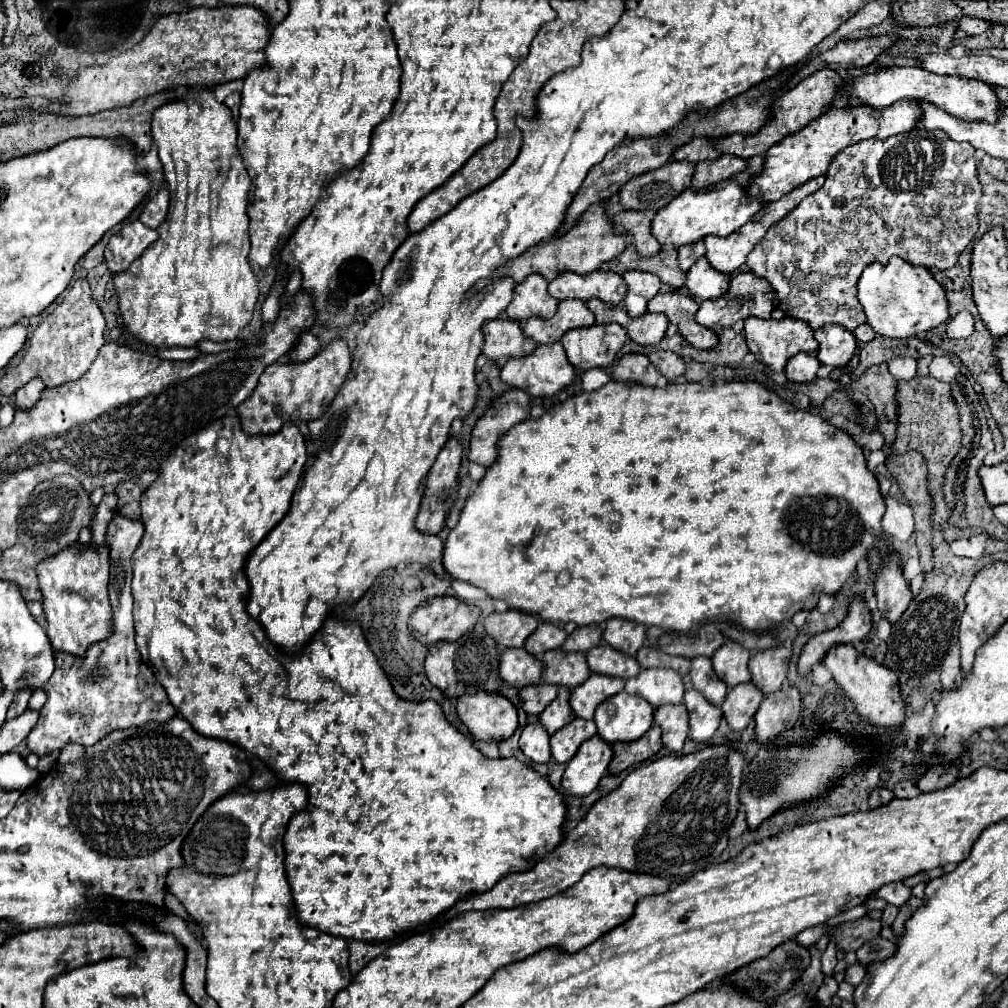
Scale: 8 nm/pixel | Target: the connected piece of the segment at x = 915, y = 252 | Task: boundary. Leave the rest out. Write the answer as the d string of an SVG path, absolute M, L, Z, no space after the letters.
M919 127L911 129L909 133L893 135L885 141L865 139L865 141L859 141L855 145L849 145L849 147L845 147L845 151L839 151L837 157L833 157L833 161L829 165L829 171L825 175L827 177L825 185L819 191L815 191L813 195L805 197L797 209L789 211L779 223L775 223L765 233L761 243L757 243L757 247L747 255L745 265L749 267L751 273L755 273L757 277L763 277L771 283L771 287L775 291L775 307L781 309L787 317L801 319L801 321L809 323L813 329L819 329L823 325L833 323L833 325L843 325L849 331L855 331L859 325L863 325L867 321L865 313L863 313L863 307L857 299L857 281L859 281L861 271L869 263L875 263L875 261L887 263L889 257L901 257L901 259L909 261L911 265L927 267L931 273L939 273L939 271L951 269L957 263L963 249L975 237L975 233L977 233L977 211L979 211L979 199L983 197L983 187L981 187L979 177L977 177L977 163L975 163L973 153L975 153L975 149L969 143L955 143L955 141L947 139L947 135L943 131L925 131L925 129L919 129Z

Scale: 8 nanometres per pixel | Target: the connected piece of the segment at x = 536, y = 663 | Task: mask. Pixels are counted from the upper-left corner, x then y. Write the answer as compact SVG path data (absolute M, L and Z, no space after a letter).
M507 649L501 655L499 675L511 687L521 689L529 685L523 681L541 681L541 671L543 663L535 655L529 655L525 649Z

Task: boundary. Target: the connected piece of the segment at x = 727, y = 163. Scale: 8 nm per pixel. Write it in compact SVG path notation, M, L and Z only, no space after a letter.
M721 155L715 161L701 161L695 165L695 173L691 177L691 189L703 189L719 181L725 181L731 175L743 171L745 167L747 163L735 155Z

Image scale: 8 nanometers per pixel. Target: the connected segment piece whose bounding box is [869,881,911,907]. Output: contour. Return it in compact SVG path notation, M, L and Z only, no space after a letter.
M901 881L897 883L887 883L885 887L881 887L881 891L877 891L877 895L869 895L869 899L885 899L891 905L903 905L907 899L911 897L911 887L903 885Z

